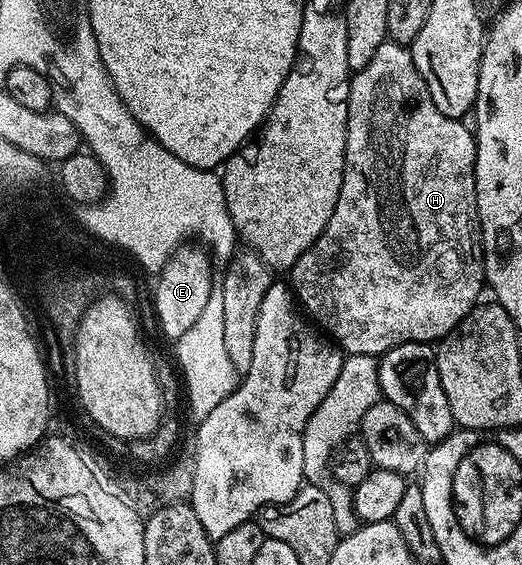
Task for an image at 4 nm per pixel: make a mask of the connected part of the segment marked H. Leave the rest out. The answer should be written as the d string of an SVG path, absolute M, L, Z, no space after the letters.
M386 39L385 43L379 46L379 50L375 50L371 62L367 62L367 66L363 66L363 70L352 73L349 82L345 169L343 170L343 186L339 190L339 202L335 202L331 222L327 222L323 234L319 234L319 238L294 262L291 269L291 275L293 275L291 287L300 307L321 328L323 326L330 332L328 335L332 337L336 346L343 353L350 356L380 358L387 350L391 350L395 346L403 346L407 342L419 342L420 344L440 342L482 299L481 287L484 289L487 281L485 278L485 247L481 244L481 223L477 217L476 157L477 141L474 133L469 132L460 120L447 118L447 114L439 114L435 102L431 102L427 82L423 82L423 74L419 74L419 70L415 70L413 53L406 45L396 44L394 40Z

